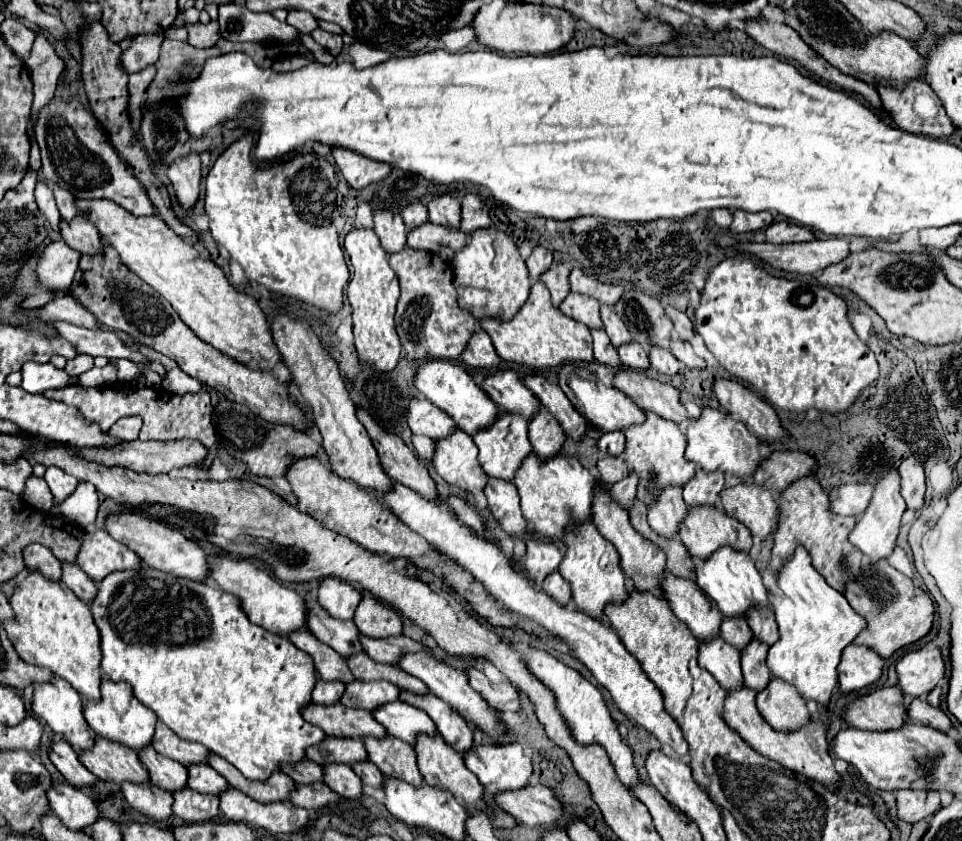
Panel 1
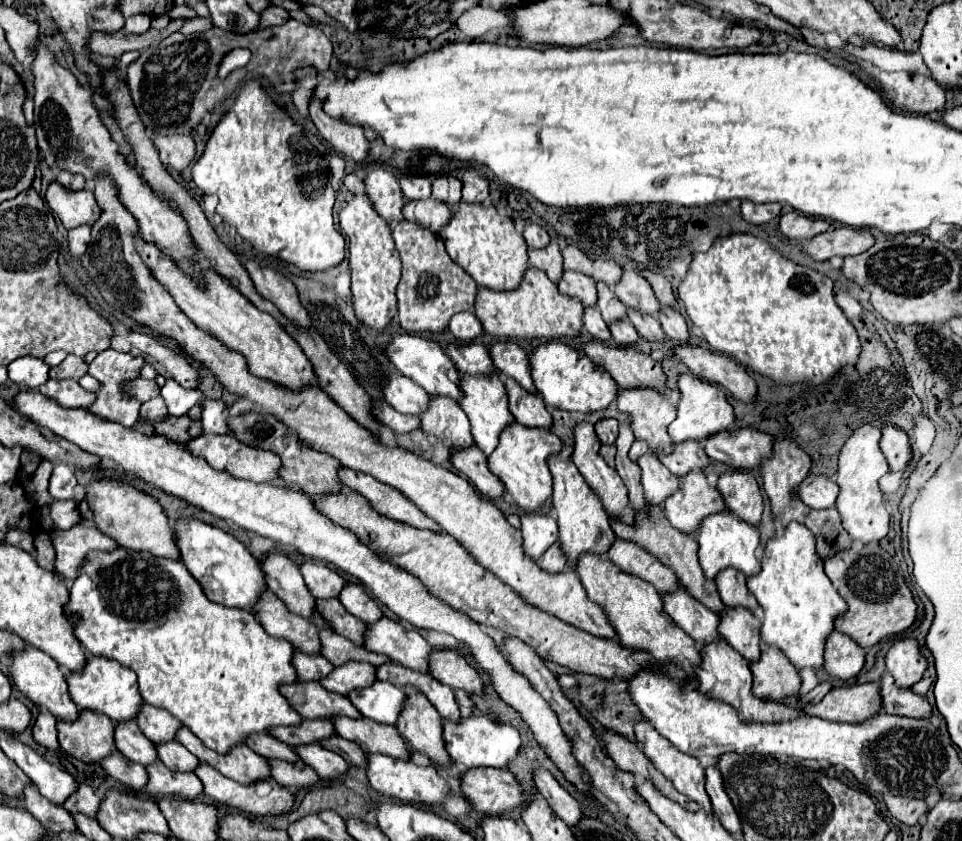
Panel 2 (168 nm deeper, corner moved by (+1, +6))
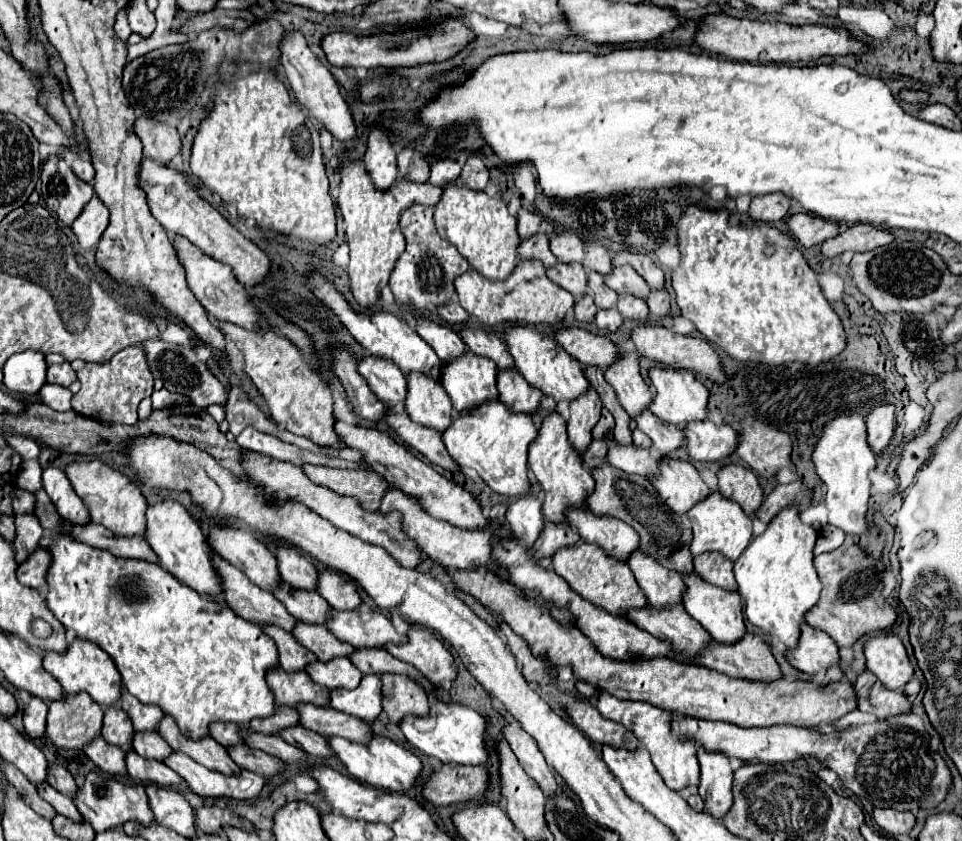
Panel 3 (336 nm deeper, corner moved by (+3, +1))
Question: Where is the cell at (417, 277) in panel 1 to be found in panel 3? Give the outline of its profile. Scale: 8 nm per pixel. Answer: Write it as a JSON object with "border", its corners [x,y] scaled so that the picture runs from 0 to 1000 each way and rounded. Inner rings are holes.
{"border":[[[440,244],[425,246],[423,251],[417,253],[415,270],[423,287],[423,294],[421,294],[419,303],[415,306],[415,310],[406,325],[406,334],[404,334],[404,341],[409,346],[409,353],[415,363],[415,367],[442,372],[442,370],[448,370],[448,367],[473,356],[475,346],[473,346],[471,334],[477,327],[485,325],[490,317],[475,301],[475,296],[471,291],[467,291],[467,287],[460,287],[456,282],[454,272],[452,272],[452,263],[450,263],[450,249],[440,246]]]}

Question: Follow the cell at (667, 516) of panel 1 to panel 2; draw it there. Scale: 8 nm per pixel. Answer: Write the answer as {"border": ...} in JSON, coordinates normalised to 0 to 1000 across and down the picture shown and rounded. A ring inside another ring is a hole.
{"border":[[[677,537],[664,542],[666,573],[670,580],[670,595],[677,599],[689,599],[706,580],[706,568],[698,564]]]}

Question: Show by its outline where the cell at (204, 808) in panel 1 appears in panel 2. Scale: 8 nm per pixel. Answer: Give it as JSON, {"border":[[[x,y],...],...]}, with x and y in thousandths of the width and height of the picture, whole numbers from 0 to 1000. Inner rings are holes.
{"border":[[[167,906],[151,911],[155,920],[155,930],[151,935],[151,944],[165,951],[169,946],[186,946],[192,951],[205,951],[211,942],[207,925],[201,918],[178,918]]]}

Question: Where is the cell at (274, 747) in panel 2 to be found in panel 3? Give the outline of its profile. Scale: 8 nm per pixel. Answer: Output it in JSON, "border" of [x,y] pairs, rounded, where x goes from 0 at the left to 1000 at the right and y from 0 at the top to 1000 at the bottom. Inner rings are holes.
{"border":[[[219,862],[219,874],[234,888],[246,888],[246,886],[255,886],[255,881],[251,879],[251,864],[248,862]]]}

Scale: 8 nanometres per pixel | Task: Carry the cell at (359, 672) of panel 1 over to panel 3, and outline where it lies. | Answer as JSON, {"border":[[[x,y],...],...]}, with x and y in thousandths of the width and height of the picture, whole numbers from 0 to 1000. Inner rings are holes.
{"border":[[[311,738],[309,753],[305,753],[305,757],[323,776],[327,776],[332,786],[344,786],[357,779],[363,781],[369,774],[365,767],[359,767],[357,762],[346,757],[346,753],[342,753],[342,748],[336,743],[319,743]]]}

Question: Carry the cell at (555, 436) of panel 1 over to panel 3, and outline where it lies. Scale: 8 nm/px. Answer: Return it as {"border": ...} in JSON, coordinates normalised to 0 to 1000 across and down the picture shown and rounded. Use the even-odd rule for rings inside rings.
{"border":[[[535,439],[517,444],[517,463],[519,463],[519,474],[533,491],[558,489],[564,472],[564,467],[550,460],[548,453]]]}

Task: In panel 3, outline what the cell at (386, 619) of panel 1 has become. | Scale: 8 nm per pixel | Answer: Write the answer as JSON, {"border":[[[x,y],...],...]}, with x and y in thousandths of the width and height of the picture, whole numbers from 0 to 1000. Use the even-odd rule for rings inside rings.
{"border":[[[332,679],[330,705],[350,727],[367,727],[375,719],[369,693],[350,679]]]}

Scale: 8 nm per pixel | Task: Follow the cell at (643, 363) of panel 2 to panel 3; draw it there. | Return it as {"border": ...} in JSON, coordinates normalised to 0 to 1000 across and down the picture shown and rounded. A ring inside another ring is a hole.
{"border":[[[602,389],[583,391],[577,396],[577,403],[606,436],[623,436],[629,441],[646,424],[643,413],[637,410],[629,398],[616,398]]]}

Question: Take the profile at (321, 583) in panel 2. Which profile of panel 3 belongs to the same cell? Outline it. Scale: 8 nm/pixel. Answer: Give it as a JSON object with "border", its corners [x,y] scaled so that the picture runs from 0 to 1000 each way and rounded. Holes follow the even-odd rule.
{"border":[[[290,650],[284,655],[290,667],[290,681],[298,696],[302,696],[305,700],[330,703],[332,679],[323,662],[300,650]]]}

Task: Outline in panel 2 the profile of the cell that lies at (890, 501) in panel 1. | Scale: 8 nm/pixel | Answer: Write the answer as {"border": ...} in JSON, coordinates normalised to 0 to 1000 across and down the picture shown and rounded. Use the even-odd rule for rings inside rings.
{"border":[[[905,504],[893,507],[889,511],[889,516],[885,516],[878,523],[878,528],[874,530],[872,547],[870,547],[872,556],[870,556],[868,573],[872,576],[872,590],[870,590],[868,604],[872,606],[876,628],[883,633],[883,637],[887,642],[895,642],[895,644],[916,642],[924,633],[926,614],[920,604],[918,585],[914,583],[914,568],[924,561],[924,552],[914,533],[914,518],[916,518],[914,509],[910,509]]]}

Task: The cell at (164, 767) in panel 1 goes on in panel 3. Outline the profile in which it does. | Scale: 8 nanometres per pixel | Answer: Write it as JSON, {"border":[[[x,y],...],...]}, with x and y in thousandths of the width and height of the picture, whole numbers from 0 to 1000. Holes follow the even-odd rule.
{"border":[[[117,838],[117,843],[109,843],[105,876],[113,886],[120,886],[120,888],[124,888],[124,891],[134,895],[134,893],[138,893],[136,891],[138,874],[140,874],[140,867],[138,867],[132,848],[124,838]]]}

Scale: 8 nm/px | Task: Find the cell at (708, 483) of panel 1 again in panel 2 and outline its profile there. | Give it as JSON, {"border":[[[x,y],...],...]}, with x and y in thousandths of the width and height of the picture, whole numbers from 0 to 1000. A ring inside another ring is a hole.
{"border":[[[712,523],[710,528],[700,528],[695,540],[683,542],[702,566],[712,566],[718,559],[731,559],[739,547],[731,537],[727,523]]]}

